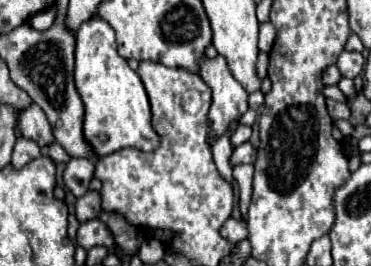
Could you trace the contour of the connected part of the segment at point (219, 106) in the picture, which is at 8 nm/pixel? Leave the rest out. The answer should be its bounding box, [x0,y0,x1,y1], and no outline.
[200,56,248,142]

